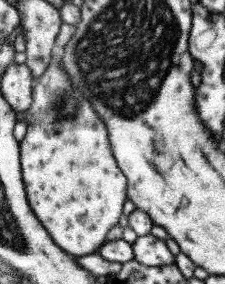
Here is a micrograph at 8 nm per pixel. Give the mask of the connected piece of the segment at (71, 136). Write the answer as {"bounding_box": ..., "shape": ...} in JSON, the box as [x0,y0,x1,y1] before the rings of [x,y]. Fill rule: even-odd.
{"bounding_box":[20,58,128,256],"shape":[[[51,58],[51,64],[47,68],[47,72],[36,80],[36,86],[33,92],[33,104],[29,110],[26,111],[26,121],[28,126],[28,132],[25,138],[20,142],[21,146],[21,167],[25,172],[25,184],[29,186],[29,202],[33,202],[33,210],[37,210],[37,216],[41,218],[41,222],[45,222],[45,228],[49,230],[49,234],[53,234],[53,241],[65,251],[73,256],[85,256],[89,254],[98,253],[98,251],[108,243],[109,230],[115,228],[123,216],[125,202],[128,202],[127,176],[123,174],[123,170],[117,166],[119,164],[115,160],[116,155],[111,150],[111,144],[109,144],[109,132],[107,132],[107,124],[101,120],[101,116],[97,116],[97,112],[93,110],[91,102],[81,94],[81,90],[77,90],[77,86],[73,86],[69,82],[69,76],[67,76],[67,70],[63,68],[62,60],[56,62]]]}

